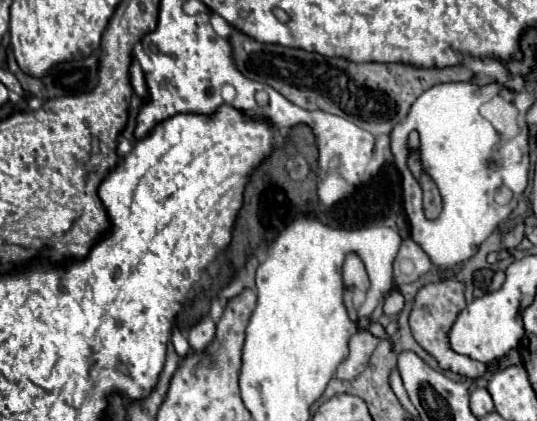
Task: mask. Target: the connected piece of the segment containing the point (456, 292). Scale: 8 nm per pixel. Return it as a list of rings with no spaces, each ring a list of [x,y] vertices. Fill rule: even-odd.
[[[444,280],[444,282],[426,284],[416,294],[414,308],[410,314],[410,328],[412,328],[416,342],[440,364],[442,370],[450,370],[450,372],[456,372],[456,374],[466,376],[466,378],[480,378],[488,370],[486,364],[476,362],[472,358],[466,358],[466,356],[460,356],[460,354],[452,352],[452,348],[448,348],[448,332],[450,332],[456,316],[464,308],[466,308],[466,300],[464,300],[464,284],[462,282]]]

